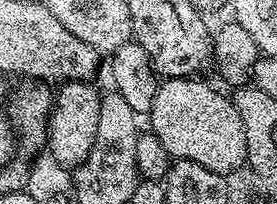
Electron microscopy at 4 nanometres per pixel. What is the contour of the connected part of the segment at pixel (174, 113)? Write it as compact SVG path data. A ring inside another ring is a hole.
M190 76L160 81L152 104L150 131L173 159L202 163L202 167L221 175L243 170L248 152L242 115L238 115L231 96L223 97L214 86L196 80L200 79Z

